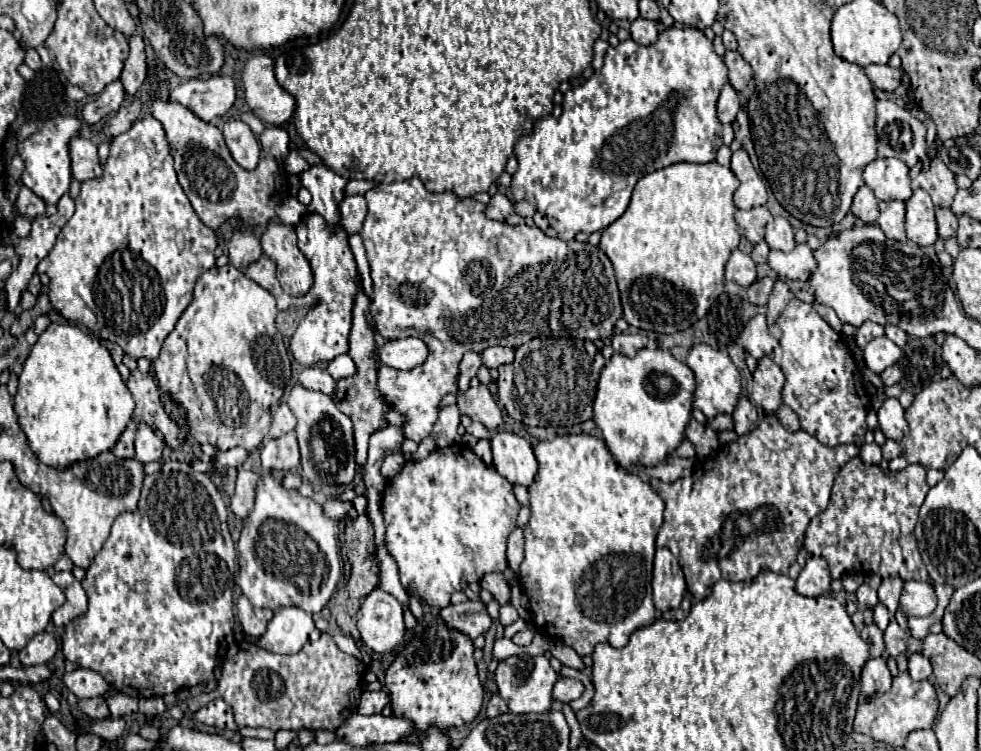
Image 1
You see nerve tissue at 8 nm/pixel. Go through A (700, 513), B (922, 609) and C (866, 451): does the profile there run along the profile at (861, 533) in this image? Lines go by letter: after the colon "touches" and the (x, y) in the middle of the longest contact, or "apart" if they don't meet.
A: touches (829, 497)
B: touches (918, 580)
C: touches (865, 463)

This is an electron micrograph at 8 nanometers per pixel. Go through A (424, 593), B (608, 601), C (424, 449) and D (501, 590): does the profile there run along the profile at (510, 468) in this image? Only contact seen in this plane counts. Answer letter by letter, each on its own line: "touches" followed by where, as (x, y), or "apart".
A: touches (501, 475)
B: touches (537, 464)
C: apart
D: apart

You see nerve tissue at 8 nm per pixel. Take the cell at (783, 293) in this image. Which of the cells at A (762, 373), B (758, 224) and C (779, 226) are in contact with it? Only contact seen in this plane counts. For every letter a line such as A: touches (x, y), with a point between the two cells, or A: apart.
A: apart
B: apart
C: apart

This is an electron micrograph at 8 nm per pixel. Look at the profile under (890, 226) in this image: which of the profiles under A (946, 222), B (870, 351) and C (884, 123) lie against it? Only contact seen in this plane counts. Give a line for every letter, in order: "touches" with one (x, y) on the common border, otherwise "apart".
A: apart
B: apart
C: apart

